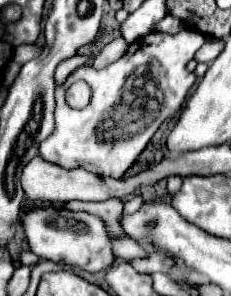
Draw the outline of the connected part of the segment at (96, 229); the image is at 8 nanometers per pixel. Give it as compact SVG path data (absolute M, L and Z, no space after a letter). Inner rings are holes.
M33 205L29 213L21 215L29 249L53 263L77 267L87 273L101 273L115 265L113 237L101 217L85 211L67 211L55 205Z

